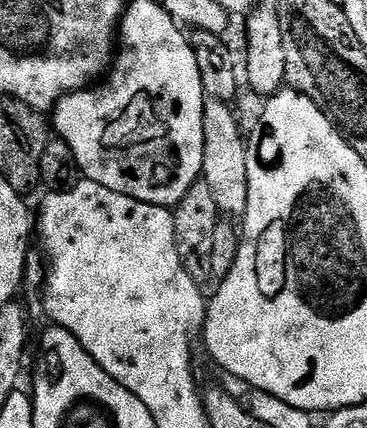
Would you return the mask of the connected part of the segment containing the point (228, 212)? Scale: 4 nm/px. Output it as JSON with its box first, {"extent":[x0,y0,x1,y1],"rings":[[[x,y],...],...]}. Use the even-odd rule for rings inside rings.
{"extent":[202,99,248,218],"rings":[[[205,99],[202,114],[202,134],[204,135],[204,171],[202,178],[214,194],[218,210],[228,218],[243,217],[248,201],[248,179],[246,178],[245,133],[240,133],[240,124],[232,113],[233,105],[218,100]]]}

